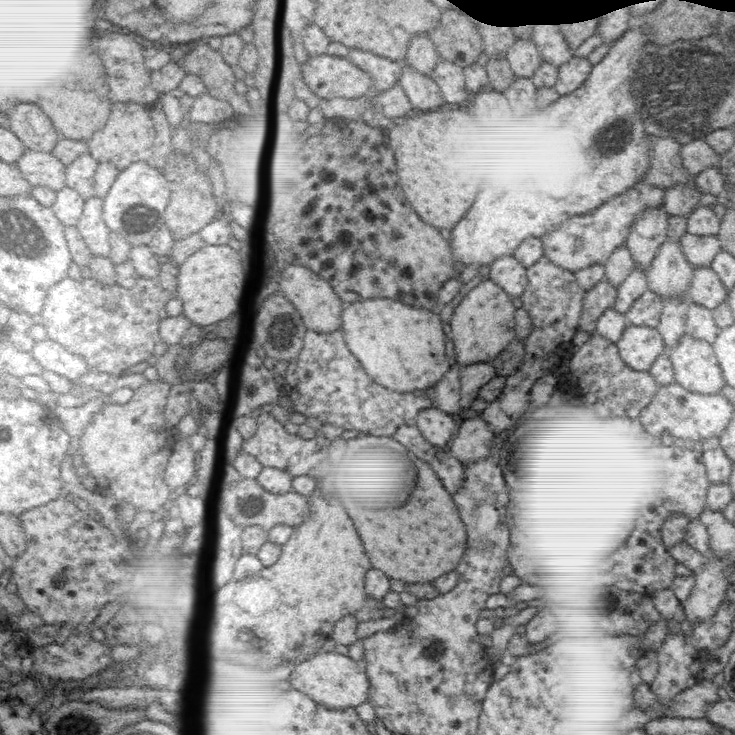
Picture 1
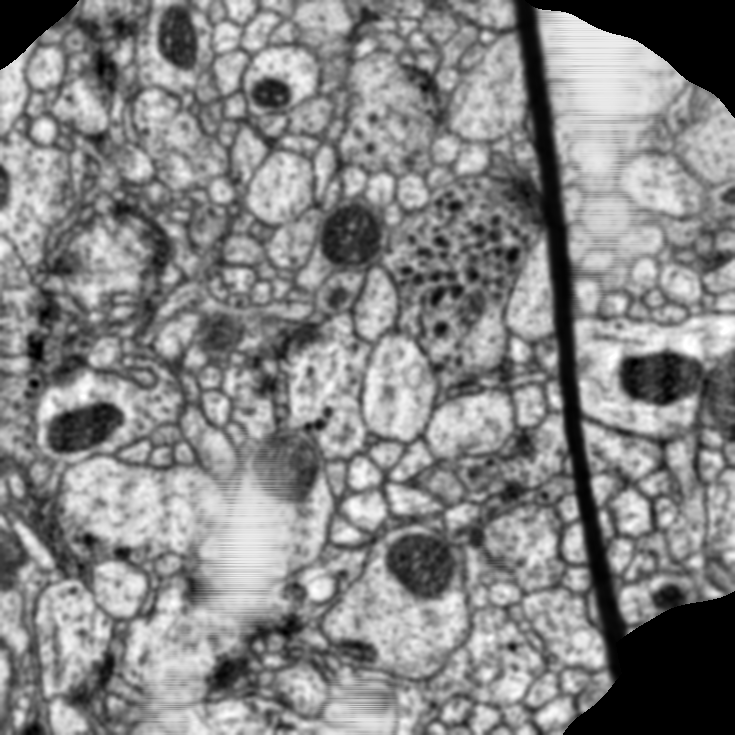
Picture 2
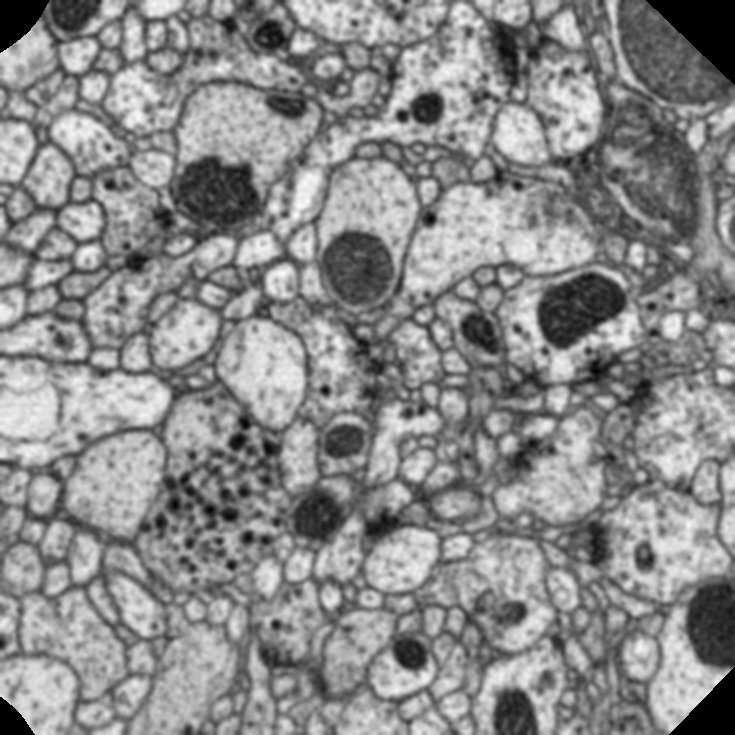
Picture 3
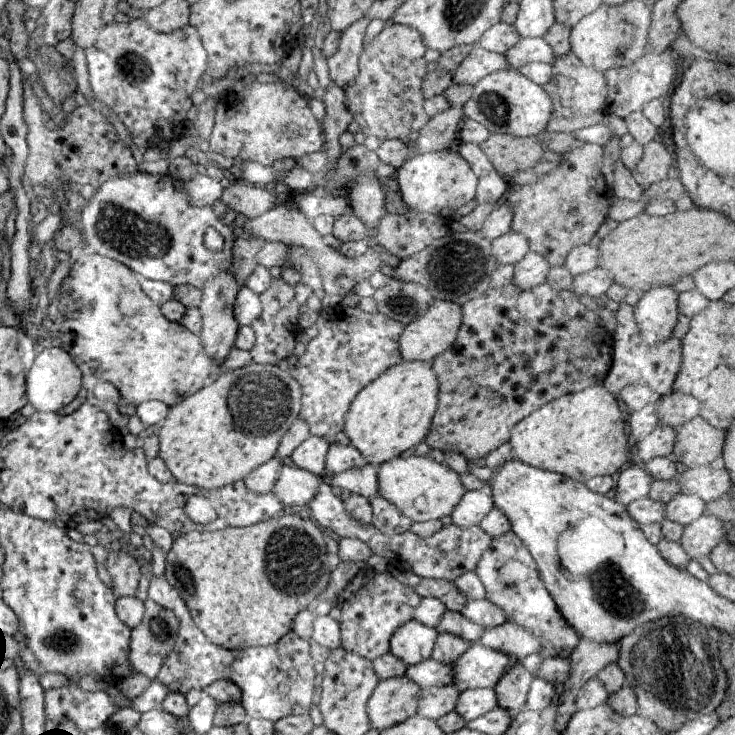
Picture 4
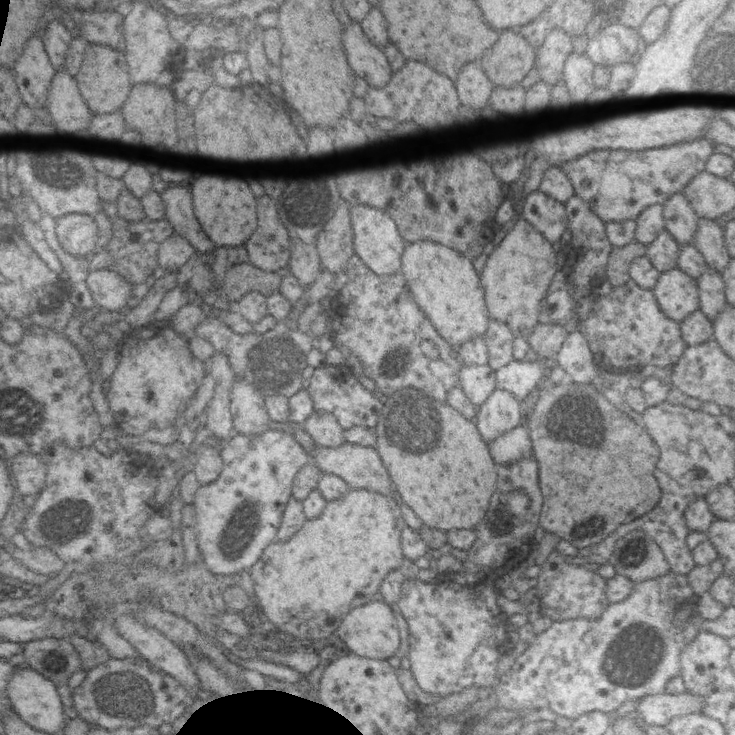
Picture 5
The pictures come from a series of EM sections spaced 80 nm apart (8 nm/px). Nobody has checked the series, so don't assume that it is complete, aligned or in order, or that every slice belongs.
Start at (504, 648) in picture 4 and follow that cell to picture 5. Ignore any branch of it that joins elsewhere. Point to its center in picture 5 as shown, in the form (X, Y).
(681, 220)

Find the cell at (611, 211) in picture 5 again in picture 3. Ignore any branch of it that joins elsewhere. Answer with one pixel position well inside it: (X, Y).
(49, 336)

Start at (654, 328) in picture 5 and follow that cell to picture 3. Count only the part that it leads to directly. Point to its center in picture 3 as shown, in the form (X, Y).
(133, 215)

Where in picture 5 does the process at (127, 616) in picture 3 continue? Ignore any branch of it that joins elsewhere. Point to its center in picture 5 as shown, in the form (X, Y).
(370, 62)

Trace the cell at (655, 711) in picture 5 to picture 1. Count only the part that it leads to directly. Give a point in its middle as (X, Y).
(700, 730)

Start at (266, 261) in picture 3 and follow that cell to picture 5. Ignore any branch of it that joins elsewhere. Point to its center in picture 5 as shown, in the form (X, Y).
(501, 412)

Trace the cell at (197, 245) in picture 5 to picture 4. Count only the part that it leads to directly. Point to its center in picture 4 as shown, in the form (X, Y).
(442, 131)

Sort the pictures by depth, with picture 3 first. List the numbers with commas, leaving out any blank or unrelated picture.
3, 1, 4, 2, 5

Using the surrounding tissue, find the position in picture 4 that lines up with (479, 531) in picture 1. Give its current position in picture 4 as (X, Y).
(214, 504)

